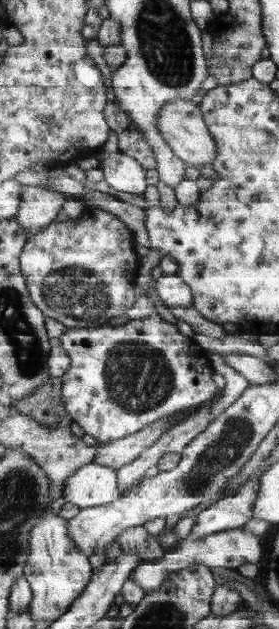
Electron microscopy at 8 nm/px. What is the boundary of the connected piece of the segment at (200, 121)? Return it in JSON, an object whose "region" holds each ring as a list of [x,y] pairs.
{"region":[[[177,99],[167,103],[167,107],[161,111],[159,128],[161,128],[163,136],[167,138],[170,148],[173,148],[177,156],[187,162],[189,166],[200,168],[211,164],[213,167],[218,159],[217,140],[211,134],[201,104],[187,99]]]}

